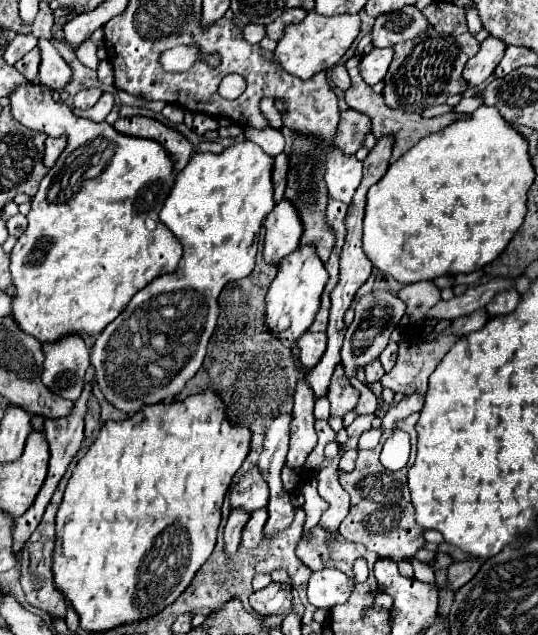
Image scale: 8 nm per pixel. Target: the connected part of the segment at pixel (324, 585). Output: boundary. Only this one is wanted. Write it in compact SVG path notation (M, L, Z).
M335 568L317 570L309 578L307 598L315 608L333 608L335 604L347 602L353 584L355 582L347 578L341 570Z

